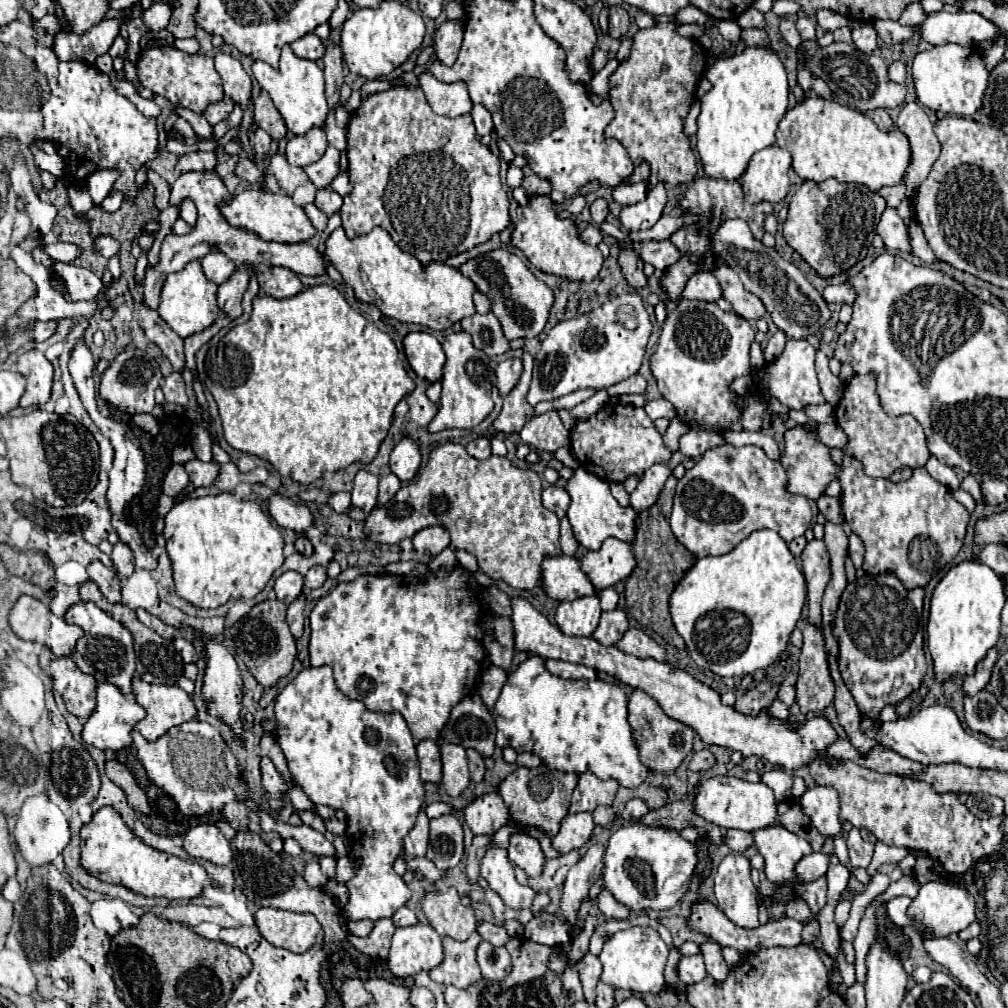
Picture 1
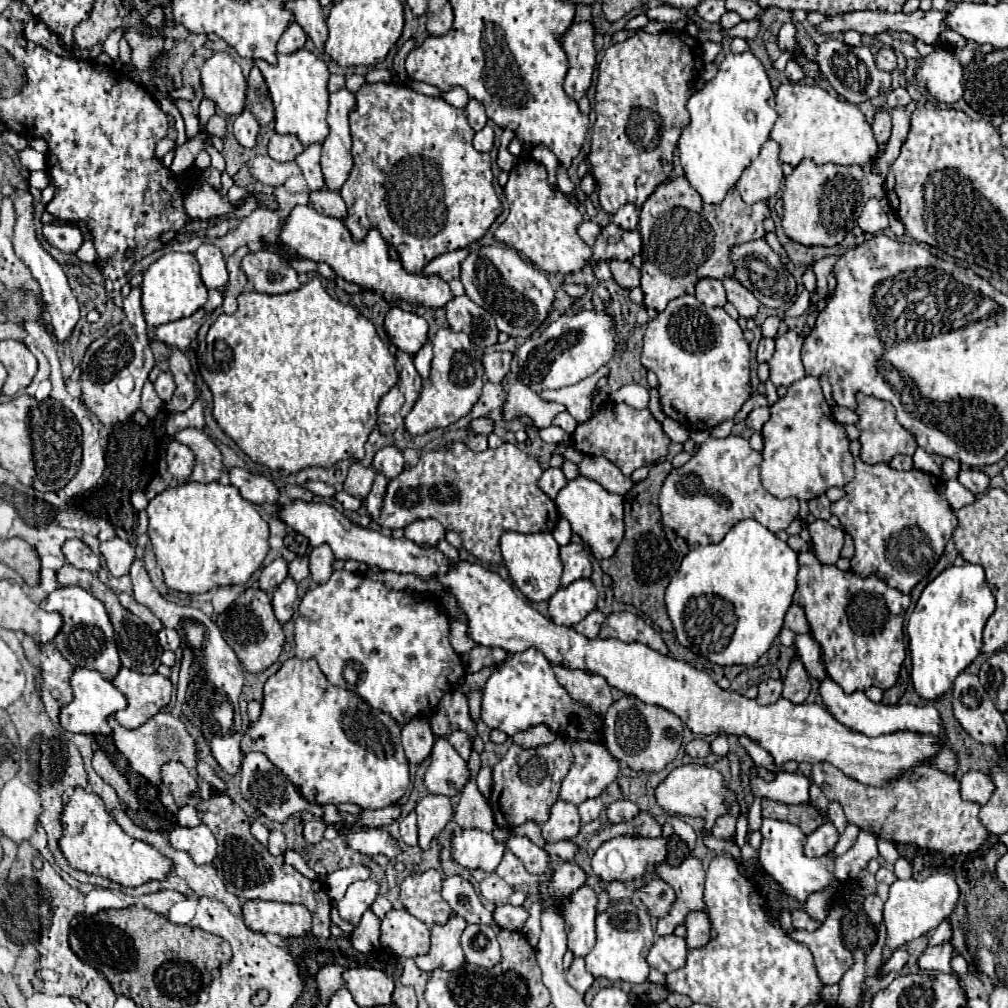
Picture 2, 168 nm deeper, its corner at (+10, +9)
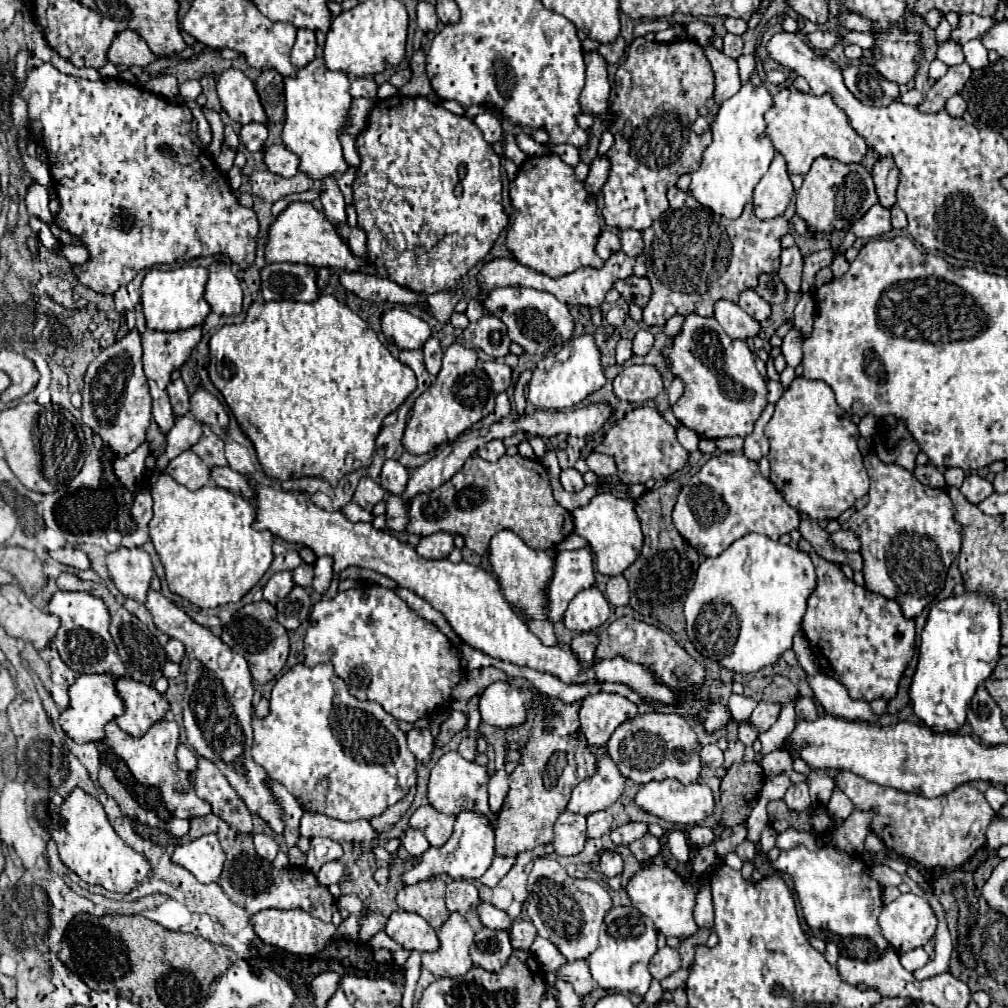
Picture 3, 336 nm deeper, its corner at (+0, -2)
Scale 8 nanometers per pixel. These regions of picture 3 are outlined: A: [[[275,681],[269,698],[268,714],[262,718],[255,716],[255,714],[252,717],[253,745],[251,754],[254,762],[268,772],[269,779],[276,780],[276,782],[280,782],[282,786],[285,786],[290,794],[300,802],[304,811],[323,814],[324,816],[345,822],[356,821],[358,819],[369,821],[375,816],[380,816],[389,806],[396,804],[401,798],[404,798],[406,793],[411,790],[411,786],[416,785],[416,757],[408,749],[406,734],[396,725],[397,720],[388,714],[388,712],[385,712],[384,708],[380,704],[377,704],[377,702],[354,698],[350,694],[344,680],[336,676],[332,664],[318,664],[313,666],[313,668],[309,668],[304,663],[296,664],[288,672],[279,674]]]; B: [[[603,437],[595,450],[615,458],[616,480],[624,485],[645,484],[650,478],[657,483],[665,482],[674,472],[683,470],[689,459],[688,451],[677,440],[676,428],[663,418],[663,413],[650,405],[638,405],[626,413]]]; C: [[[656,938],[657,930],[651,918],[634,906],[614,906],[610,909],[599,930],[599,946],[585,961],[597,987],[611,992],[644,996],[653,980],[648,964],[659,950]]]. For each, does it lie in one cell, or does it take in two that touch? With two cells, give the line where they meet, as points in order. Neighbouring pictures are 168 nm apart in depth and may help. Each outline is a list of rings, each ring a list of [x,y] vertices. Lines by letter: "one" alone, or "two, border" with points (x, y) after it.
A: one
B: one
C: one

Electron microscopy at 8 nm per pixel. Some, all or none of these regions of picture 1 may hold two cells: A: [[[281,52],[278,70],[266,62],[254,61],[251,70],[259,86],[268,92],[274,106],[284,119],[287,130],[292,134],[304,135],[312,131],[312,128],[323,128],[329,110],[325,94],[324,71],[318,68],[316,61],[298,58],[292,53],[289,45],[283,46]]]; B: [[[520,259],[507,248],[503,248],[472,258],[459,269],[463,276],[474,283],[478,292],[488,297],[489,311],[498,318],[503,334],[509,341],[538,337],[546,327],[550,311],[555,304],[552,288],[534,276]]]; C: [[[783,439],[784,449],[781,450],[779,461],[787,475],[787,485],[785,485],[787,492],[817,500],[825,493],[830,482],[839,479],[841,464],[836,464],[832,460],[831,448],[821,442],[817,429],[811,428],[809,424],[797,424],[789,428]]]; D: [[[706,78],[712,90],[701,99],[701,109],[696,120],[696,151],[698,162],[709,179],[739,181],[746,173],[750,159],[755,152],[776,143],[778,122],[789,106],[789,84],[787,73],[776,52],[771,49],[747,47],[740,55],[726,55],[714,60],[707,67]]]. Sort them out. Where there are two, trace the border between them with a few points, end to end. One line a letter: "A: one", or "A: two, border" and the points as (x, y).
A: one
B: one
C: one
D: one

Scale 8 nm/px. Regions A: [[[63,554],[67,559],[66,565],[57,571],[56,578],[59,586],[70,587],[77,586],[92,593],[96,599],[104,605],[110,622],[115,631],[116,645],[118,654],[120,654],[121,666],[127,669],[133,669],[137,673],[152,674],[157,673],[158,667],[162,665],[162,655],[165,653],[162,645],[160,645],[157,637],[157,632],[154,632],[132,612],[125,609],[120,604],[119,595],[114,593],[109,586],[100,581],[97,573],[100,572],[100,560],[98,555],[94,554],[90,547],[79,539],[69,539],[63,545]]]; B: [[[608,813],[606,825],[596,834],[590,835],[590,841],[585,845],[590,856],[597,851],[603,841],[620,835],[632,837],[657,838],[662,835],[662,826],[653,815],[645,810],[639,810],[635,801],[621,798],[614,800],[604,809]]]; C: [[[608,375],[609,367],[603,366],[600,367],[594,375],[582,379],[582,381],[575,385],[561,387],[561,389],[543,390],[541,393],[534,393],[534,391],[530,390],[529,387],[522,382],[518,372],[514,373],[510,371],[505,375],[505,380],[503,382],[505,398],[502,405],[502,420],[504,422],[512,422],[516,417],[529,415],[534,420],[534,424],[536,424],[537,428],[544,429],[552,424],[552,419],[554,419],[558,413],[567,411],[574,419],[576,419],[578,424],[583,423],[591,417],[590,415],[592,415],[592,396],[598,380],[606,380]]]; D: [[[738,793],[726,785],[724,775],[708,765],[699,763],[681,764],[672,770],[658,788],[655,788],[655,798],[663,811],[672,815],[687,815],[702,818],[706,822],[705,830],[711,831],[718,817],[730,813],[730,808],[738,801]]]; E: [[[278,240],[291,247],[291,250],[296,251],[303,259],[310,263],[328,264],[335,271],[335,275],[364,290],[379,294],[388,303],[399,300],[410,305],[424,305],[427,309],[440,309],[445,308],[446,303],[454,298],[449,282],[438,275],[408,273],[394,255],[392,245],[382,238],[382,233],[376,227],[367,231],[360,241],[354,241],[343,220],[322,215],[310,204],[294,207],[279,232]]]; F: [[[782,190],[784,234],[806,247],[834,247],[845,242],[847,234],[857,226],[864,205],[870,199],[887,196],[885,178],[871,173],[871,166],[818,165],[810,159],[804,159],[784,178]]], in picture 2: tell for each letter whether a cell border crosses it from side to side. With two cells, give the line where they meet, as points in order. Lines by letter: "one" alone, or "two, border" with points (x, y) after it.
A: two, border (67, 563), (82, 569), (96, 574)
B: two, border (639, 810), (627, 820), (608, 824)
C: two, border (539, 393), (538, 395), (544, 400), (560, 401), (567, 410)
D: one
E: one
F: one

